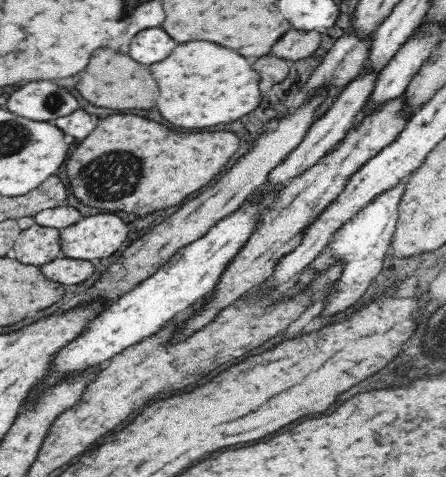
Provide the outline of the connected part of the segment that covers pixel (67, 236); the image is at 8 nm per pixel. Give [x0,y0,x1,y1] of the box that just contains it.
[59,215,127,259]

